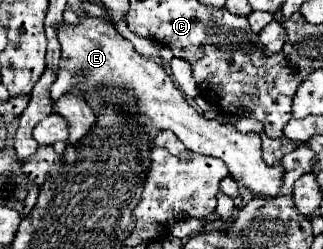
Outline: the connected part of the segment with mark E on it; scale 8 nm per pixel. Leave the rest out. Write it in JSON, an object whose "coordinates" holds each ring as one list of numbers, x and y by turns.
{"coordinates":[[79,16,77,24,61,22,57,28,57,40,61,44,61,64,59,76,51,86,51,98,57,100,59,96,71,92,71,88,79,88,81,94,87,98,99,86,121,86,131,90,137,96,139,114,149,116,157,128,171,130,175,136,197,154,207,154,221,158,231,176,237,180,239,186,247,186,253,194,263,198,273,198,279,194,283,168,281,164,267,166,261,158,261,138,257,134,241,134,233,124,219,124,217,120,205,120,197,114,185,100,183,92,171,80,163,66,155,64,139,56,129,40,125,40,105,18,95,16]]}

